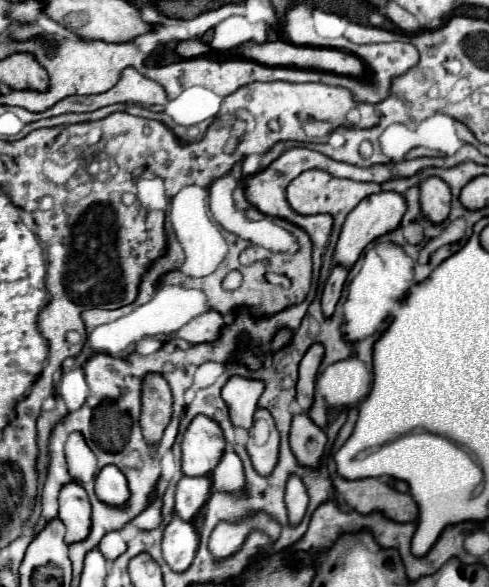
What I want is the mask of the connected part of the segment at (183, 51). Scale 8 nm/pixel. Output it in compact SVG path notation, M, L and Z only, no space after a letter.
M186 40L186 42L180 42L176 46L176 52L182 56L182 58L196 58L196 56L204 56L208 54L208 44L200 42L200 40Z

